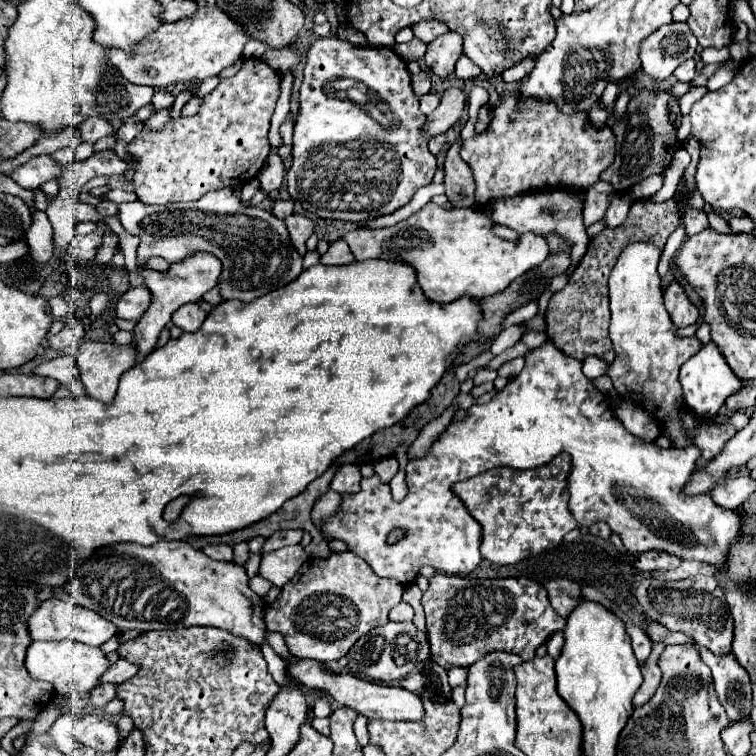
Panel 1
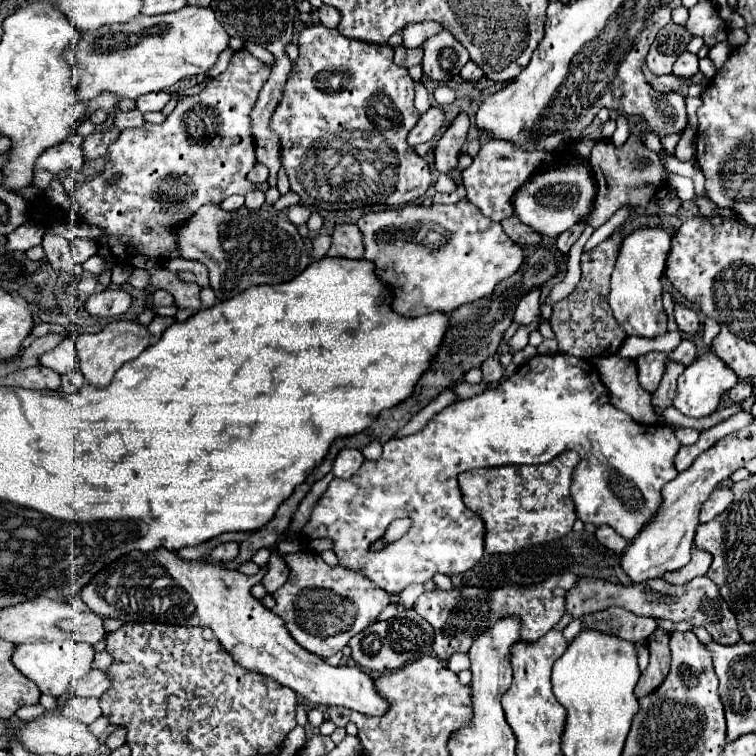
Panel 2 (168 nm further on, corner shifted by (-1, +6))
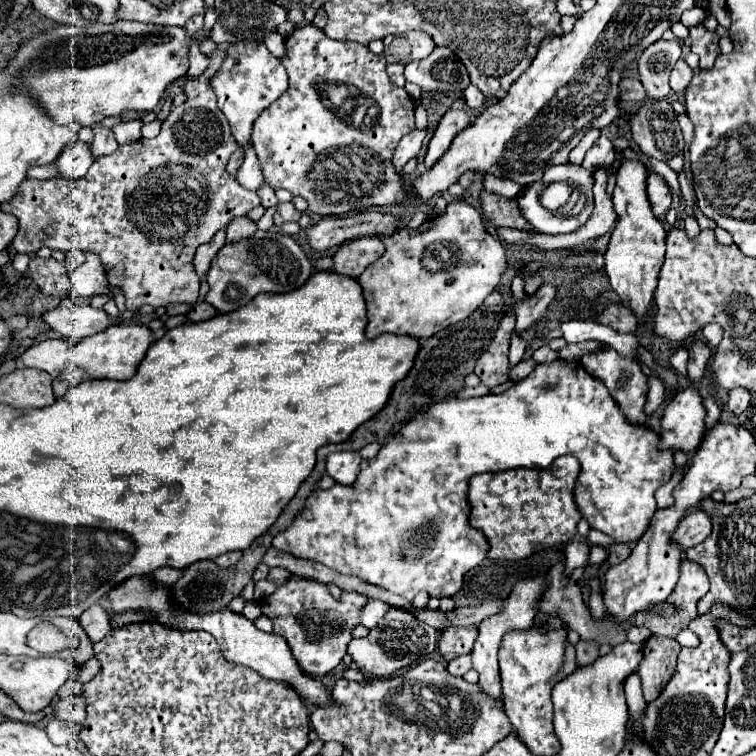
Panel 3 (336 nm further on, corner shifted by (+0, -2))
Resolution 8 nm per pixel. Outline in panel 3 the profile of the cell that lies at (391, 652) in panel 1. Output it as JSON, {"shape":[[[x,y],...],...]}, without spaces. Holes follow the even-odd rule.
{"shape":[[[389,612],[385,618],[387,622],[371,628],[369,636],[353,640],[349,644],[349,656],[359,666],[361,672],[373,674],[377,678],[387,678],[401,668],[423,662],[425,658],[439,658],[435,628],[427,626],[423,620],[419,620],[411,612]]]}

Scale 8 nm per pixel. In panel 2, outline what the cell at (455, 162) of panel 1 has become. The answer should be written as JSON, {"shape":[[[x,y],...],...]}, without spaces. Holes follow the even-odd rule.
{"shape":[[[460,112],[450,126],[446,128],[446,132],[442,134],[442,138],[438,140],[436,148],[434,148],[434,162],[436,162],[436,170],[442,174],[448,174],[456,162],[458,162],[458,152],[468,136],[470,130],[470,118],[466,112]]]}

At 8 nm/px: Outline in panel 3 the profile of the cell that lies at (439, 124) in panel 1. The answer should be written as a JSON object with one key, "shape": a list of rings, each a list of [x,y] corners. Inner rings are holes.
{"shape":[[[415,128],[405,138],[401,138],[401,142],[397,144],[397,150],[393,152],[393,164],[397,164],[397,170],[401,170],[411,158],[415,158],[419,154],[425,136],[427,136],[427,130]]]}

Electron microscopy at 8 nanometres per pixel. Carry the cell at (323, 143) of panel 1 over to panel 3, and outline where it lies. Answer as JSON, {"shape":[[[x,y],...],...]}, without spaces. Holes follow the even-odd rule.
{"shape":[[[311,24],[297,28],[291,36],[287,36],[285,44],[287,56],[281,58],[281,62],[289,76],[289,88],[257,118],[251,134],[251,144],[259,156],[265,182],[273,188],[285,188],[293,196],[305,198],[309,210],[319,216],[345,216],[361,208],[393,206],[405,202],[409,194],[403,186],[403,176],[397,172],[391,158],[399,140],[415,128],[415,104],[411,102],[405,88],[399,88],[389,80],[385,72],[385,56],[373,54],[369,48],[357,42],[331,40],[323,30]],[[335,84],[353,84],[363,96],[375,100],[379,114],[373,130],[357,130],[339,118],[339,110],[335,110],[331,96],[331,88]]]}

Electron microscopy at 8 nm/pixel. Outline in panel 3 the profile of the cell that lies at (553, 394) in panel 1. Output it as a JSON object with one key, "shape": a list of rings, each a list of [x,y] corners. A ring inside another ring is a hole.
{"shape":[[[555,360],[555,362],[549,362],[549,364],[539,364],[527,378],[519,380],[517,384],[513,384],[509,390],[501,392],[501,394],[487,394],[487,396],[481,396],[481,398],[467,398],[467,400],[457,400],[457,398],[449,398],[445,402],[439,402],[439,404],[433,404],[431,408],[427,408],[425,412],[417,414],[415,418],[411,418],[403,428],[401,432],[391,438],[377,454],[377,458],[373,460],[363,460],[361,462],[361,472],[357,476],[357,480],[351,484],[351,486],[341,486],[341,484],[335,484],[331,486],[329,490],[313,490],[311,498],[307,500],[307,508],[303,508],[303,512],[297,516],[297,520],[293,522],[293,526],[289,526],[287,530],[283,530],[281,534],[275,536],[273,540],[273,546],[277,550],[283,550],[283,552],[289,552],[297,558],[309,558],[309,560],[317,560],[329,568],[333,568],[335,572],[339,574],[351,574],[351,576],[357,576],[373,586],[379,586],[379,588],[385,588],[393,594],[399,594],[403,596],[405,600],[411,600],[417,592],[427,592],[429,596],[437,596],[437,598],[443,598],[443,596],[455,596],[459,592],[459,588],[463,586],[463,578],[465,574],[479,566],[483,562],[483,558],[487,556],[487,538],[485,534],[481,534],[481,530],[475,530],[473,526],[469,526],[469,504],[465,504],[465,496],[467,496],[467,482],[473,474],[477,472],[503,472],[503,470],[511,470],[511,468],[545,468],[549,466],[555,458],[563,456],[563,454],[571,454],[571,450],[579,460],[581,464],[581,472],[576,481],[576,487],[574,489],[574,500],[581,512],[581,516],[589,522],[591,528],[611,536],[615,542],[637,542],[641,538],[641,534],[647,530],[647,524],[649,524],[649,518],[655,514],[657,510],[657,504],[655,504],[655,490],[659,486],[663,486],[665,482],[669,482],[673,470],[675,470],[675,464],[673,464],[673,454],[675,450],[673,448],[667,448],[667,450],[659,450],[659,434],[653,432],[651,428],[647,426],[635,426],[635,424],[629,424],[625,420],[625,416],[621,414],[621,410],[617,408],[617,404],[613,402],[609,390],[605,388],[603,382],[599,382],[597,378],[593,378],[591,374],[587,374],[587,370],[575,362],[561,362],[561,360]]]}

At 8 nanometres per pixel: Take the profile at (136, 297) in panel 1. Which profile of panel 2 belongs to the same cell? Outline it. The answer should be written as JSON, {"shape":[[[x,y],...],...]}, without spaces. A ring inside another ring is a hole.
{"shape":[[[106,288],[104,292],[88,296],[88,300],[84,302],[84,310],[96,318],[118,318],[126,314],[130,304],[132,298],[128,292]]]}

